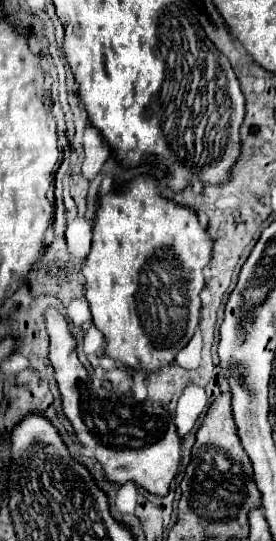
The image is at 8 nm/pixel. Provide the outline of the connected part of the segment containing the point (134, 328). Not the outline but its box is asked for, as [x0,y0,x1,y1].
[83,175,213,371]

